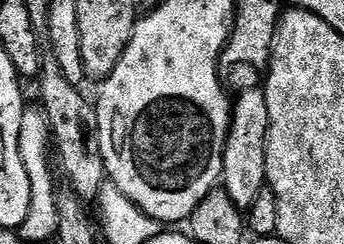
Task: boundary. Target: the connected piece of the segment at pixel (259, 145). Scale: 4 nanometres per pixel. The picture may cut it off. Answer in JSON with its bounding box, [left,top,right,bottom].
[221,88,268,210]

